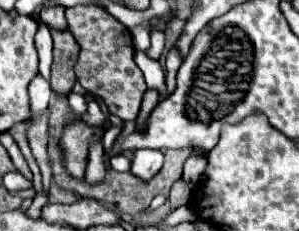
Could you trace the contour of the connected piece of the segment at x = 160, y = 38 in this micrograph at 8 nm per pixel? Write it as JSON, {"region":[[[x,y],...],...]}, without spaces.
{"region":[[[157,26],[151,28],[151,50],[147,50],[147,56],[151,58],[159,58],[161,52],[163,52],[163,46],[165,46],[165,32],[157,30]]]}

